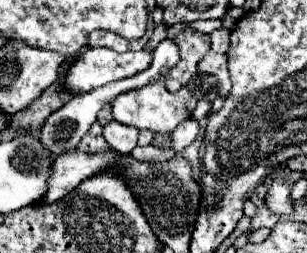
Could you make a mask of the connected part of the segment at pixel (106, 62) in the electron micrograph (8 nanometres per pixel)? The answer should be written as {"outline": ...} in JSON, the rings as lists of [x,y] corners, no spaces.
{"outline":[[[86,48],[68,68],[64,86],[72,94],[90,92],[108,82],[134,76],[152,62],[152,50],[116,52],[106,48]]]}

